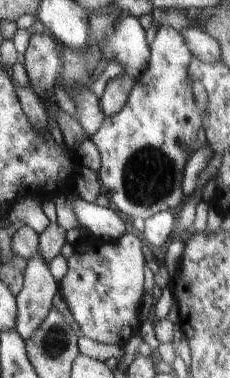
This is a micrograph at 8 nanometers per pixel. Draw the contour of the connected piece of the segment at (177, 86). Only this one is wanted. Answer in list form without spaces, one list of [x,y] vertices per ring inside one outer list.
[[[162,25],[158,28],[154,40],[150,42],[151,56],[148,69],[135,80],[126,105],[115,116],[105,116],[102,127],[90,139],[100,151],[102,166],[98,172],[101,185],[126,216],[146,221],[163,211],[177,212],[187,200],[181,190],[183,171],[188,160],[189,144],[195,140],[198,130],[205,126],[205,119],[200,114],[193,89],[187,82],[187,69],[193,55],[186,47],[181,34],[174,28]]]

